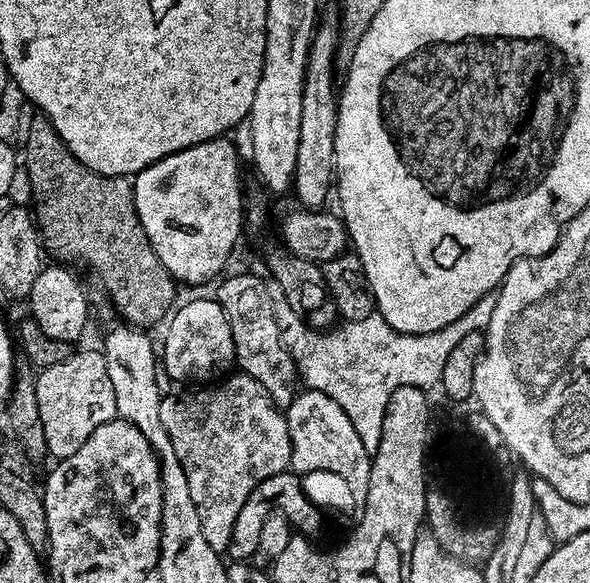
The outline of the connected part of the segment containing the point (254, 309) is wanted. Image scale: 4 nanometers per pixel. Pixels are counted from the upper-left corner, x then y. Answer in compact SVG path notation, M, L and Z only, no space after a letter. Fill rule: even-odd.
M236 273L221 283L214 297L227 313L235 345L235 362L239 370L257 381L275 406L284 411L297 394L298 372L282 341L267 285L268 281L264 277L262 279L252 273Z

